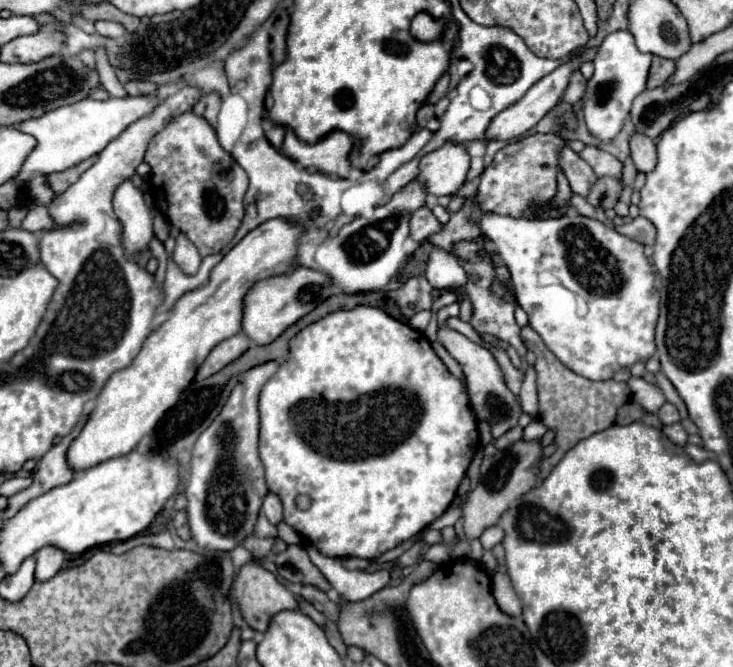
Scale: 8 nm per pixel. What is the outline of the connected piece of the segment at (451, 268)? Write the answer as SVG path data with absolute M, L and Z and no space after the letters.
M434 248L430 252L428 268L426 268L428 282L438 290L456 290L466 286L466 272L460 266L458 258L442 248Z

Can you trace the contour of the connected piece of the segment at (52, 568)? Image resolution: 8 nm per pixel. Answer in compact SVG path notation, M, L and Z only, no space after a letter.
M46 546L46 548L38 550L36 552L36 572L34 572L34 578L40 580L40 582L50 580L56 572L60 572L64 558L66 558L66 554L60 552L58 548L52 548L52 546Z

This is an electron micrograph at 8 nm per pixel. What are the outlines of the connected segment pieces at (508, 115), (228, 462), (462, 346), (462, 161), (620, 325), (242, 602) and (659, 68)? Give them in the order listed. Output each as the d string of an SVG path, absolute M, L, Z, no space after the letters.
M586 48L586 50L580 54L578 60L568 60L568 62L564 62L560 68L556 68L552 74L544 76L542 80L538 80L538 82L524 94L524 98L520 98L516 104L508 106L504 112L500 112L500 114L490 122L490 126L486 128L486 132L484 132L484 136L482 136L484 142L490 142L490 140L508 142L508 140L512 140L512 138L522 136L522 134L528 132L530 128L534 128L534 126L542 120L542 116L544 116L548 110L552 110L552 108L556 106L556 102L562 98L562 94L564 94L564 90L566 90L566 86L568 86L570 74L572 74L576 68L580 68L580 64L582 64L584 60L592 60L592 58L594 58L594 52L596 52L594 48Z
M268 362L268 364L260 364L260 368L252 368L252 372L244 372L240 384L232 390L218 418L206 428L206 432L194 444L192 460L190 460L190 476L188 476L188 486L184 494L188 500L186 512L188 512L192 540L202 548L228 552L234 546L238 546L242 540L254 534L254 524L260 514L260 504L268 494L264 468L258 458L258 396L268 376L272 376L276 368L278 368L278 362Z
M448 326L438 328L438 340L444 344L444 348L450 352L450 356L462 366L462 372L464 372L466 382L468 382L470 404L472 404L472 410L476 412L478 420L494 422L492 424L494 438L500 438L506 430L514 428L518 424L522 410L520 410L520 404L514 398L514 394L508 390L508 386L504 382L504 374L496 362L496 358L492 356L492 352L488 348L484 348L482 344L472 342L470 338L466 338L464 334L460 334Z
M446 144L420 160L416 180L430 196L452 196L464 184L468 168L468 152L460 144Z
M484 212L478 226L496 244L500 258L508 266L516 298L528 314L530 326L566 368L588 380L608 380L620 368L630 368L634 362L646 362L654 356L660 296L654 288L654 272L642 244L586 216L512 218Z
M244 564L240 574L234 580L234 594L232 600L238 602L240 612L244 616L244 620L248 622L250 628L258 630L258 632L266 632L272 616L276 616L282 610L298 610L298 600L292 592L288 592L272 572L264 570L260 564Z
M654 56L652 58L652 66L650 66L650 76L648 76L648 88L658 88L658 86L664 86L668 76L674 72L674 62L672 60L666 60L666 58L660 58L660 56Z

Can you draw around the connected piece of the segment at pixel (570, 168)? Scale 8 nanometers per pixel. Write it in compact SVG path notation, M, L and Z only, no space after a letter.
M568 144L560 152L560 168L566 174L572 192L586 198L590 194L592 184L596 182L596 174L574 150L570 150Z

